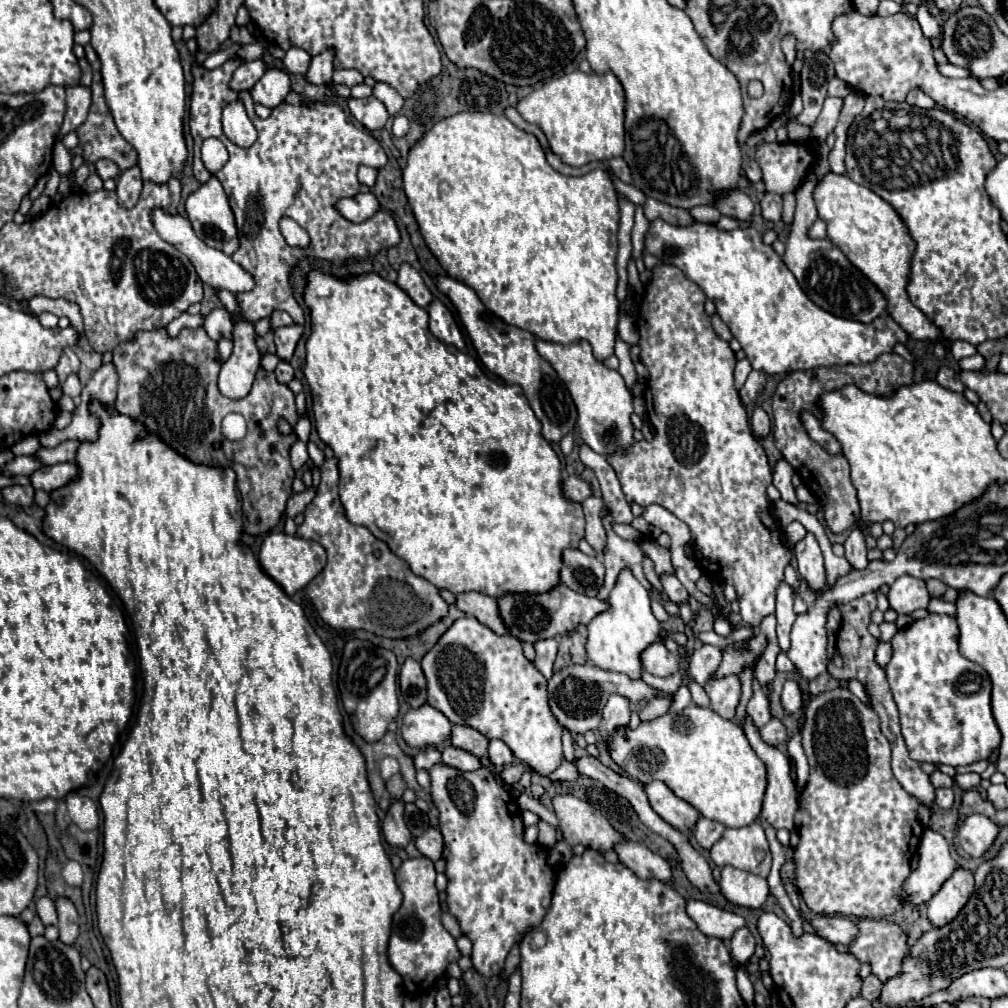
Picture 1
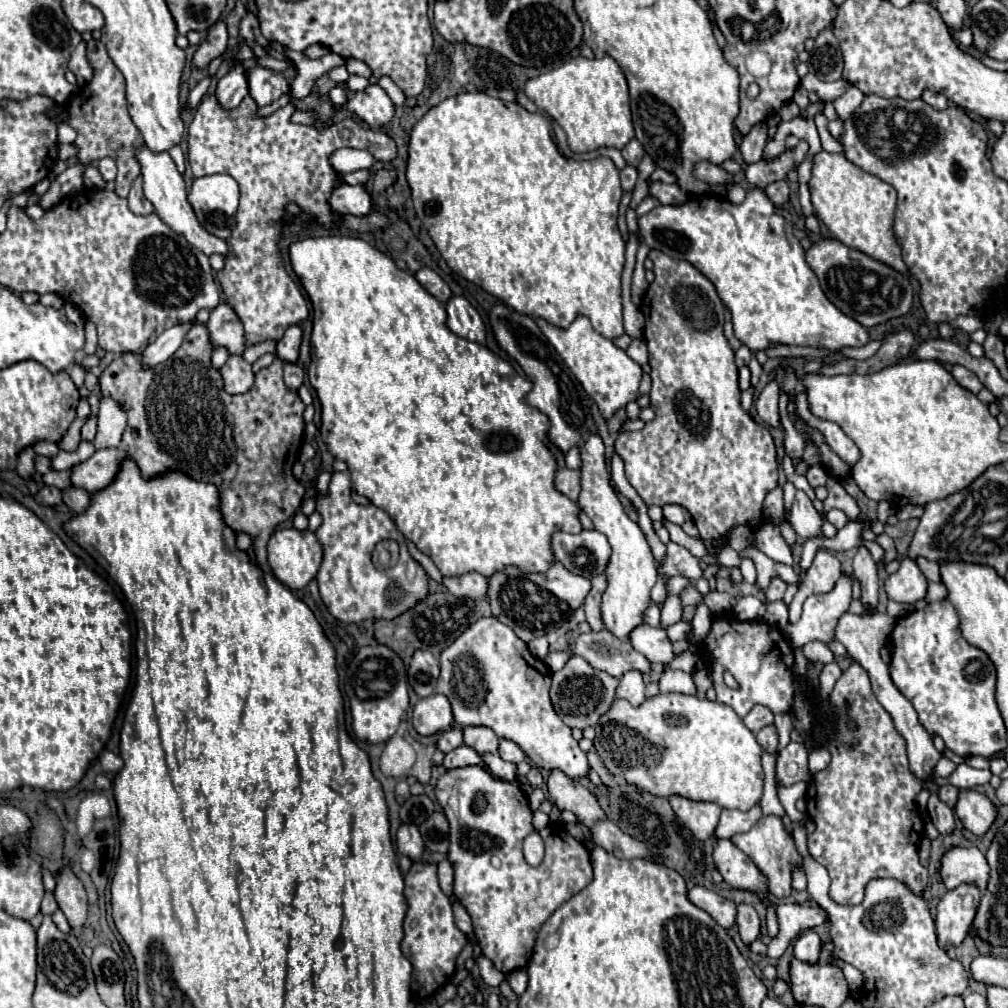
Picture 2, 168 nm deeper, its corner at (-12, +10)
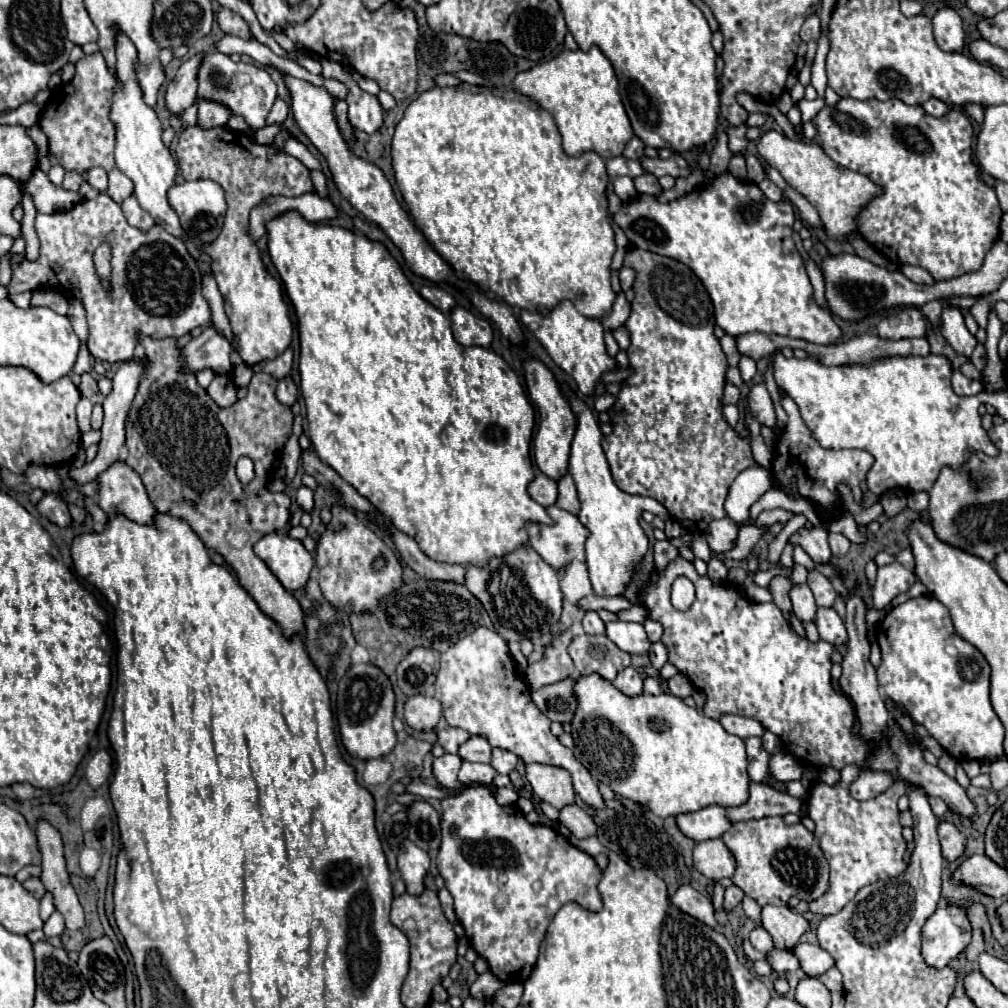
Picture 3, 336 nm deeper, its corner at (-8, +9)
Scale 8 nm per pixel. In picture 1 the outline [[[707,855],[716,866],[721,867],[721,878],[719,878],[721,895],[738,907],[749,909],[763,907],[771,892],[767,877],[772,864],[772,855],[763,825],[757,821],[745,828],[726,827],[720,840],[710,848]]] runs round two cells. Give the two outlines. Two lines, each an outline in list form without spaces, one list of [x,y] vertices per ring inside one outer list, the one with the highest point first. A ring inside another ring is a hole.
[[[754,822],[745,828],[728,828],[707,855],[716,866],[734,866],[752,874],[767,878],[772,864],[772,855],[760,823]]]
[[[734,866],[721,867],[719,879],[721,895],[738,907],[761,909],[771,892],[767,878]]]

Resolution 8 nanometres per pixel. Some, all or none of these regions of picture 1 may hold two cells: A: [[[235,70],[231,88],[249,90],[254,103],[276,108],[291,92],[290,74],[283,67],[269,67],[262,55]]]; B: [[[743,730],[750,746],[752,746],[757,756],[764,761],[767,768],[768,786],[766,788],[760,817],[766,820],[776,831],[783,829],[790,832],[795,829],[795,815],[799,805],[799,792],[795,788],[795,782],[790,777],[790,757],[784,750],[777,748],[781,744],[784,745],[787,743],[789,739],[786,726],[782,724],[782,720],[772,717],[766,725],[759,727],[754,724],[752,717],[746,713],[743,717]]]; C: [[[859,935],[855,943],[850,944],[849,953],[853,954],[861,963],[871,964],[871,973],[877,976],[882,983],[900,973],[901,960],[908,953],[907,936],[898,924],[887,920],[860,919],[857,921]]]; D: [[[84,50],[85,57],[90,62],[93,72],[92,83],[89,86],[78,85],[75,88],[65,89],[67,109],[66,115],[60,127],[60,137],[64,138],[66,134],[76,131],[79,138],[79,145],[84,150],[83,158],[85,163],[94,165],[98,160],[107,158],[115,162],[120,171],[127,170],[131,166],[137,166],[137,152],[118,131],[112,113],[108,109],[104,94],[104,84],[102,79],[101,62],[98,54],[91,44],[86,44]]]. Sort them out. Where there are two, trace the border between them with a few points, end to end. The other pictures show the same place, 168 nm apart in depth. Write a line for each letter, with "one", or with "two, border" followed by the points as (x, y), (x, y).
A: two, border (269, 67), (258, 79), (250, 90)
B: two, border (760, 727), (759, 734), (761, 737), (767, 743), (776, 747)
C: one
D: two, border (90, 87), (91, 104), (89, 110), (83, 122), (74, 130)

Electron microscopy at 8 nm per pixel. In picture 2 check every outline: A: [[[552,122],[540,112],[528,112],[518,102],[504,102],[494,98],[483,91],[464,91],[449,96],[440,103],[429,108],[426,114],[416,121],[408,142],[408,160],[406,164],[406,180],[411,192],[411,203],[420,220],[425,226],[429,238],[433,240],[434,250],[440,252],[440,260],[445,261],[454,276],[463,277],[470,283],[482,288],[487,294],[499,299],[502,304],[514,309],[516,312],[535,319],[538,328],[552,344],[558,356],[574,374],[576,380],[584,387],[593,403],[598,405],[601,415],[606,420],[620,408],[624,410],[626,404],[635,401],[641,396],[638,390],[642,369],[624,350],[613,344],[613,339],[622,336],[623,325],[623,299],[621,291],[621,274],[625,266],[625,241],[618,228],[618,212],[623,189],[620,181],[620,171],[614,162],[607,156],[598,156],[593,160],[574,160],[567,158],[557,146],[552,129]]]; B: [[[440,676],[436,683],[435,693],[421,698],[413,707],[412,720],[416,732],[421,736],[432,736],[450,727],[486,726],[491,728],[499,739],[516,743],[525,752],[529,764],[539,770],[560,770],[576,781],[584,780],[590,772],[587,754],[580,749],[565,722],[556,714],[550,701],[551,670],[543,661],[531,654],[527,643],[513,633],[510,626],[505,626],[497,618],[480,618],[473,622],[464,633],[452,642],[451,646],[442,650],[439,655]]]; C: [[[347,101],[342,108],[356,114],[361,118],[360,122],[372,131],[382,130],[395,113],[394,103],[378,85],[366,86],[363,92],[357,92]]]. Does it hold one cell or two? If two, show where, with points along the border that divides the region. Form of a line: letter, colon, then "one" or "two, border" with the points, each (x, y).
A: two, border (535, 319), (541, 317), (555, 325), (567, 326), (583, 314), (597, 331), (612, 339)
B: two, border (435, 693), (441, 693), (448, 700), (454, 725)
C: one

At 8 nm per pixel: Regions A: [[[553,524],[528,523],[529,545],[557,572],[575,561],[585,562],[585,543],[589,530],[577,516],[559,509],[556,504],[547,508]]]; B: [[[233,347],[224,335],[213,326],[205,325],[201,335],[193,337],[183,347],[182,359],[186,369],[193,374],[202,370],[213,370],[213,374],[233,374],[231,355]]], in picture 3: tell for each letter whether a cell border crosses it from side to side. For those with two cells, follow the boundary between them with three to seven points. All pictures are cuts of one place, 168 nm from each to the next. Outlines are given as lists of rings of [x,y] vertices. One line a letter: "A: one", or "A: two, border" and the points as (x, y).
A: one
B: one

